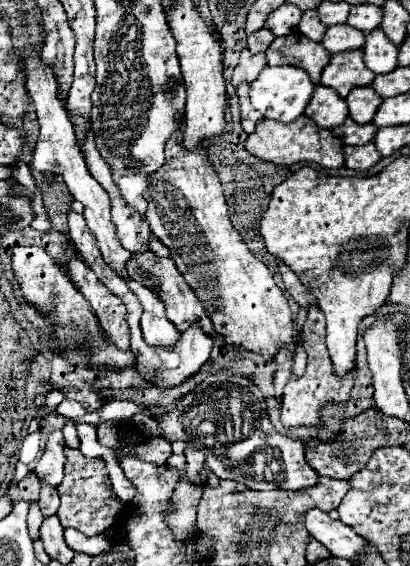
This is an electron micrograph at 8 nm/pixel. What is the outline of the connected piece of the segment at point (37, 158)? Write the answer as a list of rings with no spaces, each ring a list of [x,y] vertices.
[[[32,47],[32,53],[28,53],[24,57],[24,69],[26,69],[26,89],[34,101],[38,123],[40,123],[40,135],[38,135],[34,155],[30,161],[30,171],[50,171],[50,173],[58,173],[64,177],[72,197],[84,205],[84,219],[86,219],[90,231],[96,235],[96,241],[98,241],[104,261],[112,263],[112,269],[120,269],[130,259],[130,251],[124,251],[124,247],[120,245],[120,241],[116,237],[116,227],[112,225],[112,219],[110,219],[108,193],[100,187],[100,183],[86,169],[78,139],[74,135],[74,125],[70,123],[70,119],[64,111],[64,105],[58,99],[58,87],[56,87],[56,77],[52,77],[52,67],[48,67],[40,59],[40,53]]]

